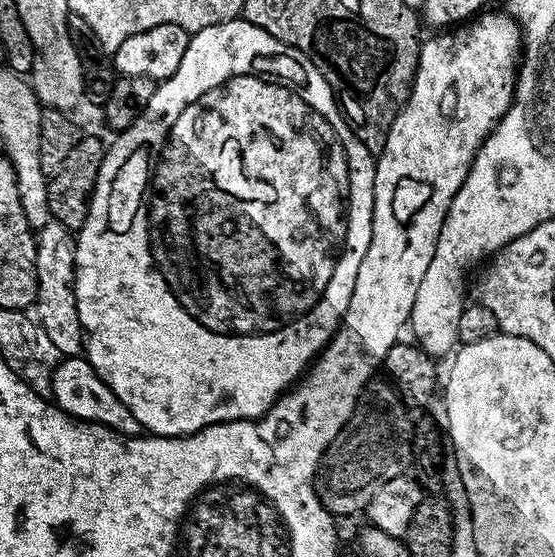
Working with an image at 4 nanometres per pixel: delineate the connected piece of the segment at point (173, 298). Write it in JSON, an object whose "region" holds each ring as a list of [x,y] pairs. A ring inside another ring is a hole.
{"region":[[[243,17],[234,18],[232,21],[222,24],[214,24],[209,30],[195,31],[188,39],[186,56],[182,56],[182,64],[178,64],[174,76],[165,78],[157,85],[154,96],[150,96],[150,104],[146,104],[146,108],[136,117],[134,124],[130,124],[130,128],[119,131],[115,135],[116,143],[113,146],[111,143],[105,149],[102,168],[98,172],[98,180],[92,193],[92,203],[88,209],[88,215],[82,228],[75,235],[76,299],[78,300],[78,316],[86,335],[86,357],[94,368],[94,372],[98,372],[98,376],[112,389],[114,396],[118,396],[118,400],[122,400],[122,404],[126,404],[126,408],[130,408],[134,420],[138,420],[140,427],[149,435],[162,438],[182,438],[186,434],[193,434],[202,428],[214,425],[218,419],[258,420],[266,410],[270,409],[272,403],[307,371],[321,349],[328,345],[328,339],[335,334],[337,325],[344,319],[344,307],[350,304],[354,280],[358,280],[358,264],[362,264],[362,256],[366,256],[366,248],[372,235],[371,225],[336,224],[336,228],[322,228],[322,206],[310,196],[310,190],[301,186],[288,186],[285,190],[278,190],[278,222],[292,224],[294,240],[300,240],[302,248],[306,252],[318,250],[318,266],[312,266],[316,262],[312,262],[312,258],[308,254],[306,254],[306,260],[302,260],[302,264],[300,264],[300,260],[288,258],[286,250],[290,248],[290,244],[272,244],[270,270],[262,270],[262,274],[258,278],[228,276],[222,272],[222,258],[214,260],[211,257],[207,241],[204,239],[204,223],[207,220],[216,220],[214,216],[210,216],[209,210],[209,206],[214,203],[213,190],[144,190],[144,169],[148,166],[148,154],[152,154],[152,146],[160,146],[164,143],[174,120],[178,120],[178,112],[182,112],[182,108],[186,108],[194,100],[198,100],[198,96],[210,92],[210,88],[218,88],[218,84],[236,76],[236,70],[248,70],[248,66],[252,66],[252,62],[256,62],[256,66],[264,66],[264,70],[287,68],[288,71],[294,72],[295,79],[307,81],[308,74],[310,74],[309,67],[299,57],[296,57],[297,59],[287,58],[286,55],[280,54],[280,50],[282,51],[282,44],[277,38],[270,36],[262,28],[244,21]],[[210,310],[212,310],[212,324],[208,324],[208,320],[206,320],[210,316]],[[216,378],[232,378],[232,386],[216,386]]]}

